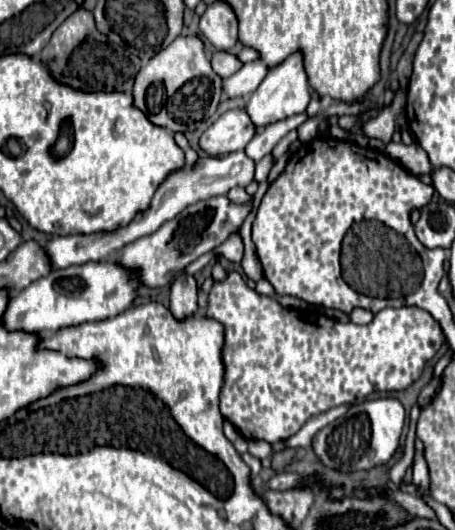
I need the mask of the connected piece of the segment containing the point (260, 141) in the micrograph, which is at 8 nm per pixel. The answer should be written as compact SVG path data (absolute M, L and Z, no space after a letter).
M302 113L302 115L294 115L294 117L290 117L290 119L284 119L284 121L278 121L278 123L274 123L274 125L268 125L268 127L264 127L264 129L258 129L256 131L256 135L252 137L252 141L246 145L246 155L250 157L250 159L254 159L254 161L260 161L262 157L266 157L266 155L270 155L270 151L272 151L272 147L286 135L286 133L290 133L292 129L296 129L300 123L304 123L308 117L306 117L306 113Z

